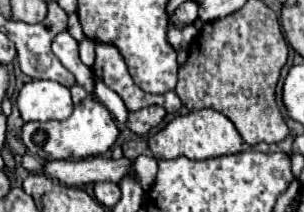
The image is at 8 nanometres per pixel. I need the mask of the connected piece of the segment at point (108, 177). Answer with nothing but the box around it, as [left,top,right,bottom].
[45,157,137,185]

